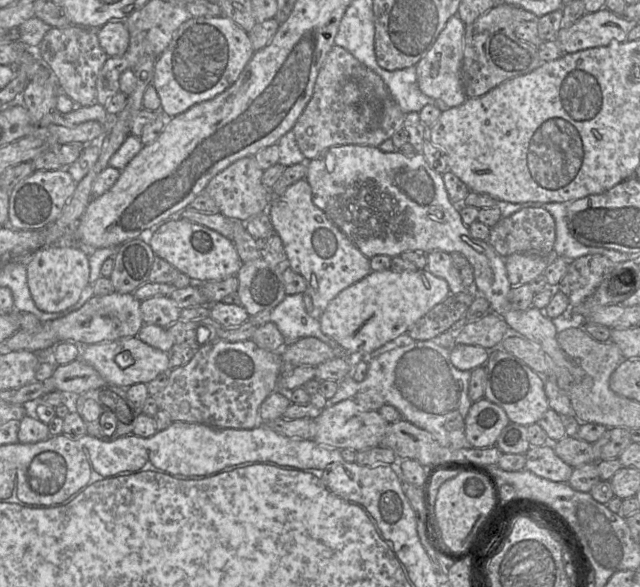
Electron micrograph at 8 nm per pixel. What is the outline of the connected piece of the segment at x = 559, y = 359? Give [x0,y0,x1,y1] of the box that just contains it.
[305,144,584,392]

